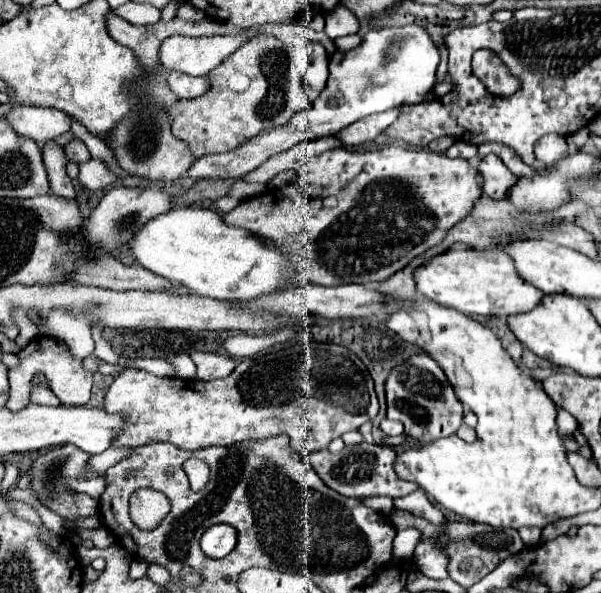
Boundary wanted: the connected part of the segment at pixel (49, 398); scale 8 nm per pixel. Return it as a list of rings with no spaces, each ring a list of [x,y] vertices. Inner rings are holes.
[[[33,382],[31,384],[31,402],[33,404],[45,404],[45,406],[59,406],[59,398],[43,384],[37,384]]]

